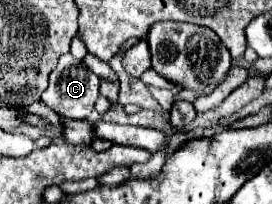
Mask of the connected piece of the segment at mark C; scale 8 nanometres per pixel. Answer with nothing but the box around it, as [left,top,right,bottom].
[42,53,100,119]

